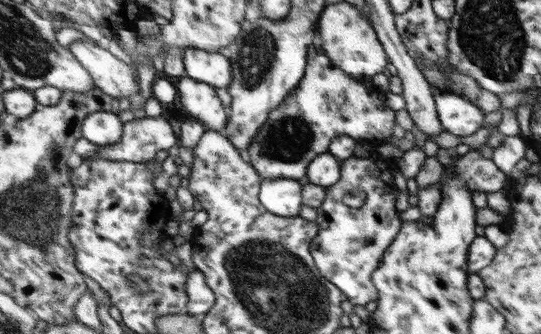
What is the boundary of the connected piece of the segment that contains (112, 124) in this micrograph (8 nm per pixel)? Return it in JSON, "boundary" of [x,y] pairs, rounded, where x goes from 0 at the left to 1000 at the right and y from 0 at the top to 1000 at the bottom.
{"boundary":[[[183,332],[157,353],[153,392],[179,434],[213,434],[229,410],[229,368],[214,338]]]}

